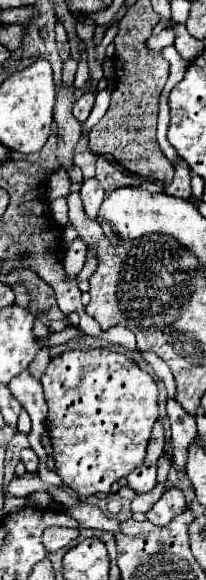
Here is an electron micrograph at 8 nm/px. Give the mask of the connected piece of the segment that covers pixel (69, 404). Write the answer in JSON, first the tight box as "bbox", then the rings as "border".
{"bbox":[41,345,159,497],"border":[[[81,345],[81,347],[67,349],[67,351],[55,355],[49,361],[49,365],[45,369],[45,375],[41,377],[41,383],[43,383],[43,391],[45,391],[45,401],[47,401],[47,407],[49,407],[49,413],[47,413],[47,431],[49,431],[51,445],[53,445],[53,459],[55,459],[55,471],[57,471],[57,475],[77,495],[91,497],[91,495],[97,495],[101,491],[109,494],[111,486],[115,481],[119,481],[121,477],[127,477],[135,467],[139,467],[145,461],[145,451],[147,451],[147,443],[149,443],[149,437],[151,437],[151,429],[153,429],[155,421],[159,419],[159,387],[157,387],[157,381],[145,369],[141,369],[133,357],[127,357],[123,353],[117,353],[117,351],[111,351],[111,349],[105,349],[105,347],[87,347],[87,345]]]}

